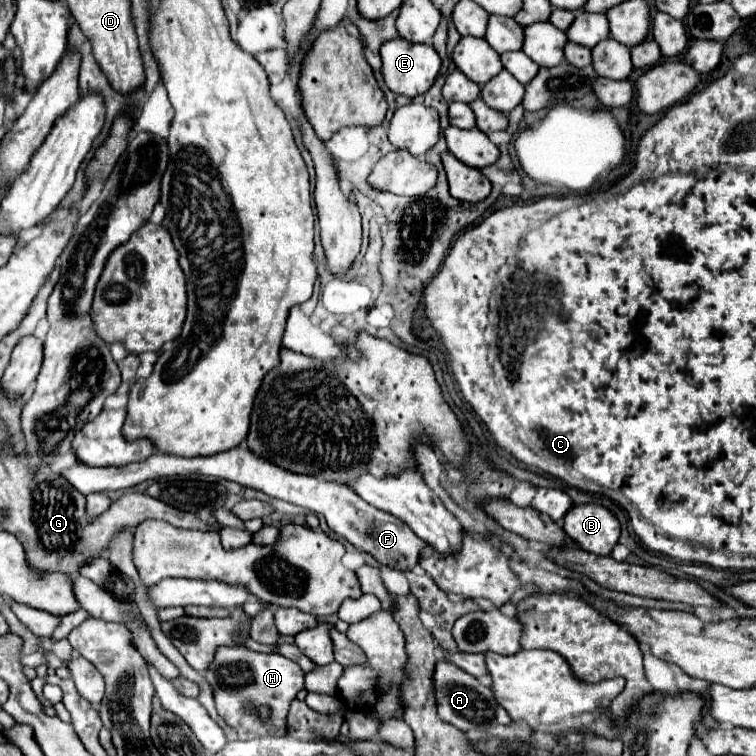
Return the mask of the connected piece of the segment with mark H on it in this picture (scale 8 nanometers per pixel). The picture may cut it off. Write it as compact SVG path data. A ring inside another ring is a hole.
M223 647L215 653L215 661L209 665L205 679L215 689L215 705L219 715L233 727L241 729L241 739L253 739L259 737L265 729L277 729L285 731L285 717L289 711L291 701L295 695L305 689L305 673L301 667L283 657L283 655L265 655L255 653L247 647ZM245 701L251 701L255 705L269 705L271 707L271 719L261 721L257 715L243 711Z

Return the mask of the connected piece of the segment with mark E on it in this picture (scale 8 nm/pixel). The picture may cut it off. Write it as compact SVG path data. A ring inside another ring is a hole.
M401 37L391 39L381 47L381 59L383 59L381 71L383 71L387 87L391 91L407 95L407 97L415 97L419 93L425 93L433 85L433 81L441 69L441 57L433 45L411 43L411 41L405 41Z

